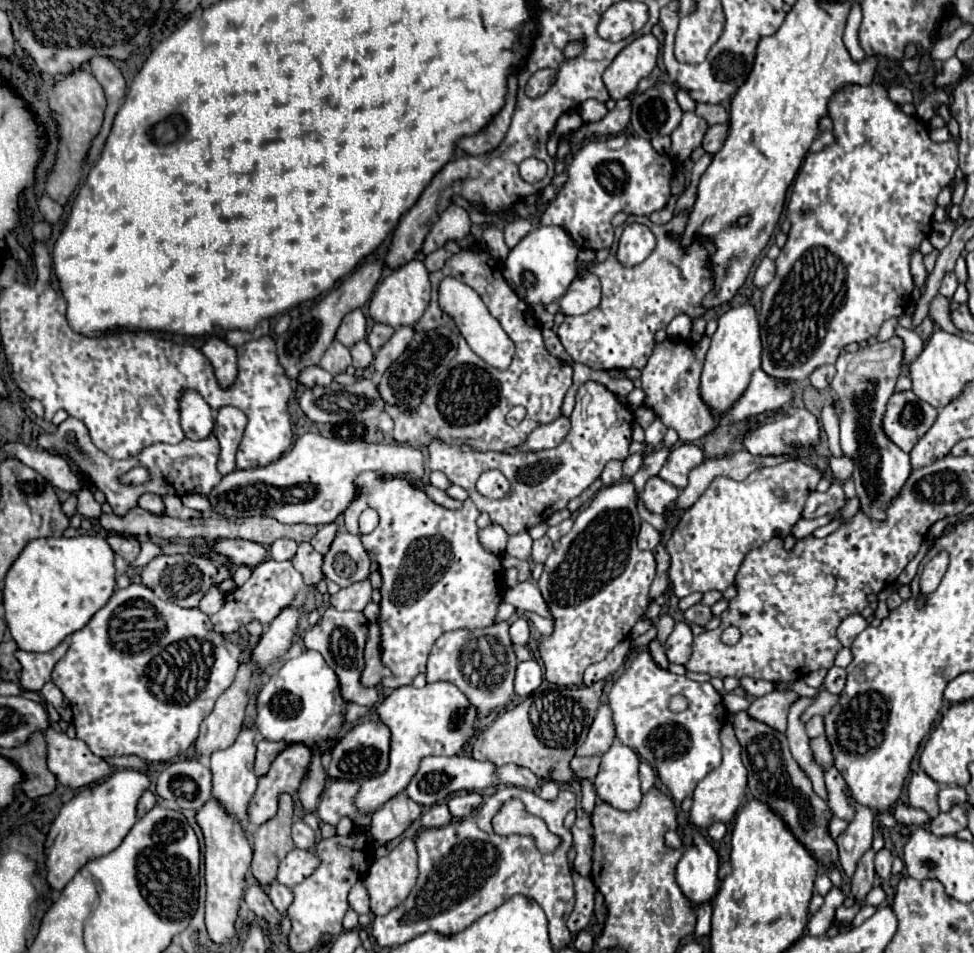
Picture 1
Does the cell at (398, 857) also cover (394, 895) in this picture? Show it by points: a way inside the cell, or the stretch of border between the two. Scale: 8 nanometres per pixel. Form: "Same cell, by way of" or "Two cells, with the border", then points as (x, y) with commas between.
Same cell, by way of (385, 876)

